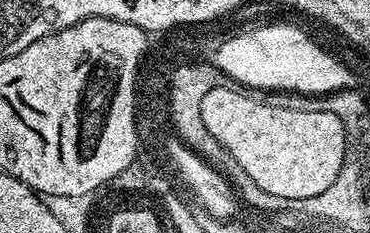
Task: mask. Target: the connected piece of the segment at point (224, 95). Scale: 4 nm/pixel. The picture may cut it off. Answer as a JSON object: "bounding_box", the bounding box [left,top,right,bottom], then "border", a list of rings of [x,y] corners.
{"bounding_box":[200,85,348,198],"border":[[[229,85],[216,87],[204,95],[200,113],[210,134],[265,192],[282,198],[317,197],[324,193],[324,189],[328,189],[328,185],[336,181],[336,173],[340,173],[340,165],[344,161],[348,132],[340,117],[336,117],[336,113],[299,113],[289,109],[276,109],[261,98],[253,99],[250,96],[253,94],[241,95],[240,92],[242,91]]]}

